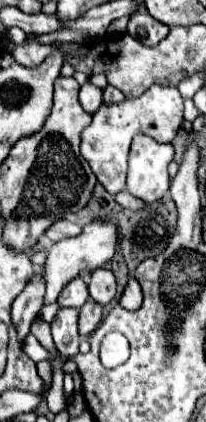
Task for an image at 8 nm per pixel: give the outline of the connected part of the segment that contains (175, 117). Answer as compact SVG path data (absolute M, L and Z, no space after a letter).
M151 86L149 92L141 94L139 98L123 100L121 104L111 104L111 106L101 106L93 114L93 122L89 128L83 132L83 142L81 142L81 154L89 162L91 170L95 172L97 180L105 186L109 194L117 194L125 188L125 178L127 178L127 156L129 156L129 146L133 136L137 134L147 134L157 142L171 142L177 136L177 130L183 122L183 98L177 88L169 86Z

